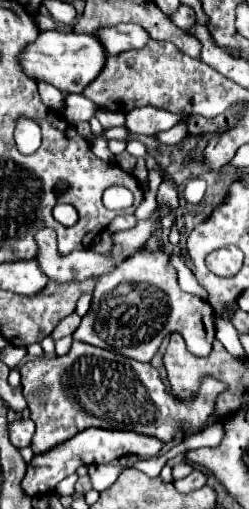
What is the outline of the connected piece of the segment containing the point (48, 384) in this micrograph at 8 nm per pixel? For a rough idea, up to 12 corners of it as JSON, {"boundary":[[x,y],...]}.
{"boundary":[[73,342],[21,366],[41,454],[97,426],[171,440],[227,385],[189,402],[159,372]]}

